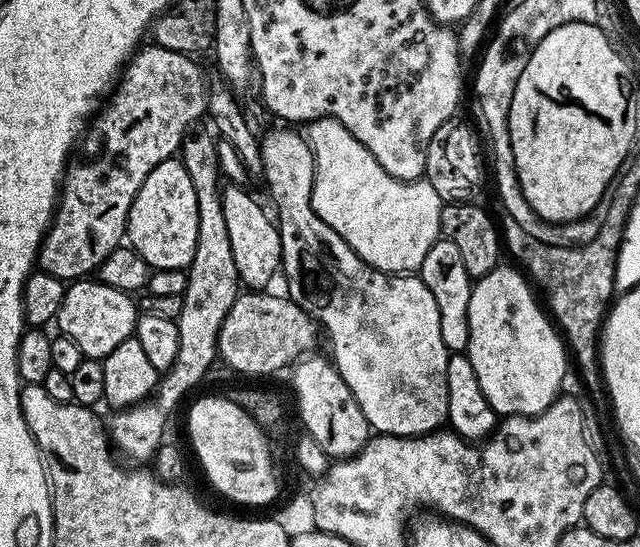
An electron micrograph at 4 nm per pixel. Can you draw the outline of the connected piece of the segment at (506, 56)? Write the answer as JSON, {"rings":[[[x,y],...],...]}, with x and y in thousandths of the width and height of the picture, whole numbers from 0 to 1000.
{"rings":[[[758,82],[750,108],[745,112],[747,133],[741,139],[741,176],[747,181],[747,205],[759,225],[759,241],[766,247],[766,263],[772,269],[772,307],[769,300],[769,329],[778,335],[778,358],[784,364],[784,388],[806,399],[811,413],[819,413],[831,435],[852,446],[867,446],[877,453],[902,453],[906,444],[902,408],[859,410],[844,400],[825,377],[825,362],[813,347],[813,333],[806,318],[806,296],[800,289],[800,252],[794,238],[794,201],[800,194],[800,172],[806,172],[806,150],[813,150],[813,135],[819,135],[819,121],[825,121],[825,106],[834,88],[769,88]]]}

